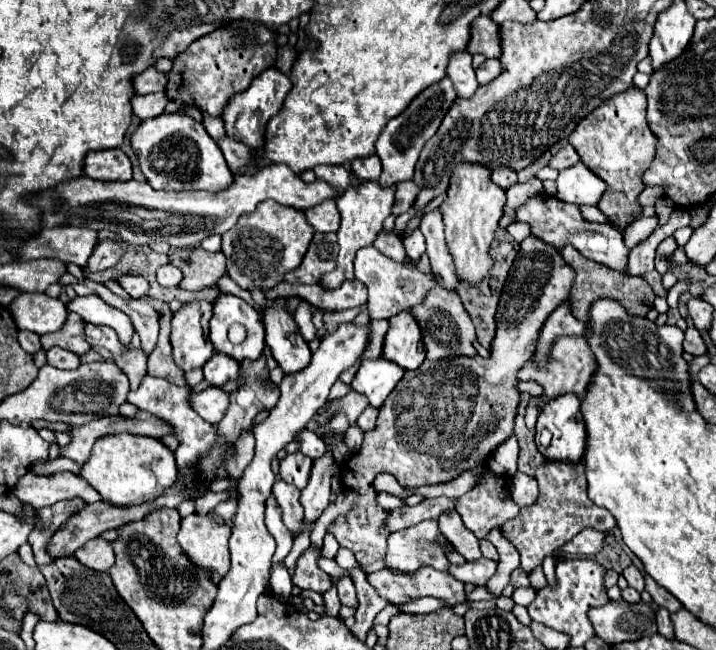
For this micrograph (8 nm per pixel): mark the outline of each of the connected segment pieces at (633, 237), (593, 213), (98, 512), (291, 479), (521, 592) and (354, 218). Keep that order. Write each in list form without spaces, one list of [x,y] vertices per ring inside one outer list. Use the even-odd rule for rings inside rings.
[[[653,215],[653,217],[639,217],[635,223],[627,225],[627,227],[623,229],[627,247],[631,249],[631,247],[635,247],[635,243],[647,239],[647,237],[655,231],[657,225],[659,225],[659,217],[657,217],[657,215]]]
[[[583,205],[583,207],[579,207],[579,211],[581,211],[583,219],[587,219],[587,221],[597,221],[597,223],[605,223],[607,221],[607,219],[603,219],[603,215],[601,215],[601,211],[597,207]]]
[[[171,489],[161,495],[157,501],[151,501],[151,503],[143,503],[139,507],[115,507],[111,503],[105,503],[105,501],[97,501],[97,503],[89,503],[83,507],[83,511],[75,513],[49,541],[47,545],[47,553],[57,559],[57,557],[67,557],[67,555],[73,555],[79,547],[83,547],[89,539],[95,539],[97,535],[101,535],[103,531],[107,529],[117,529],[121,527],[123,523],[129,523],[129,521],[139,521],[143,519],[151,509],[159,509],[159,507],[177,507],[181,503],[181,499],[175,499],[175,495],[171,495]]]
[[[289,453],[281,459],[281,479],[297,489],[303,489],[307,485],[311,473],[311,457],[305,457],[303,453]]]
[[[517,587],[511,597],[513,597],[513,601],[517,605],[525,605],[527,607],[535,599],[535,589],[533,587]]]
[[[359,181],[357,185],[351,185],[347,189],[347,193],[343,193],[337,199],[337,207],[341,213],[341,227],[337,231],[337,243],[339,243],[339,257],[337,257],[337,269],[323,275],[323,281],[319,281],[319,285],[329,287],[329,289],[337,289],[343,281],[353,279],[353,259],[355,253],[361,247],[367,247],[373,243],[373,239],[377,237],[377,233],[383,229],[383,221],[391,215],[391,207],[393,207],[393,199],[395,199],[395,187],[383,187],[379,181]]]

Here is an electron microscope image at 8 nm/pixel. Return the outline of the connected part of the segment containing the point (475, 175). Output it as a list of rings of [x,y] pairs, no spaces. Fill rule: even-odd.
[[[471,163],[455,167],[451,175],[451,185],[447,189],[447,199],[441,203],[439,209],[443,211],[447,249],[453,257],[459,281],[477,285],[491,275],[493,257],[489,255],[489,247],[493,243],[499,219],[503,215],[503,205],[505,191],[491,183],[491,173],[487,173],[485,167]]]

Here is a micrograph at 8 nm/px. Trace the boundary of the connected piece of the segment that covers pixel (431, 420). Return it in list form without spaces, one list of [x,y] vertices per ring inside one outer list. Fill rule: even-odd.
[[[535,235],[525,237],[501,293],[491,357],[459,357],[445,363],[425,359],[417,371],[405,371],[403,379],[395,385],[395,391],[391,391],[387,403],[379,409],[375,429],[365,433],[361,451],[341,467],[343,485],[357,489],[361,497],[349,513],[337,517],[327,529],[337,537],[341,547],[355,553],[365,573],[385,567],[383,551],[387,549],[389,537],[389,531],[383,527],[387,511],[375,505],[375,475],[393,473],[403,487],[435,485],[455,479],[461,471],[475,467],[483,455],[491,455],[513,433],[513,419],[519,405],[515,375],[535,353],[539,329],[569,295],[573,281],[575,269],[561,259],[555,247]]]

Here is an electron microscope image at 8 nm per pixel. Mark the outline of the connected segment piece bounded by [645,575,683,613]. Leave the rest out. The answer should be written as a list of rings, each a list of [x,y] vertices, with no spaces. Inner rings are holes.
[[[645,575],[645,589],[649,591],[649,595],[653,597],[653,601],[659,605],[659,607],[665,607],[669,613],[675,613],[677,609],[681,609],[683,605],[679,603],[679,599],[675,599],[667,589],[663,589],[661,585],[655,583],[653,577]]]

